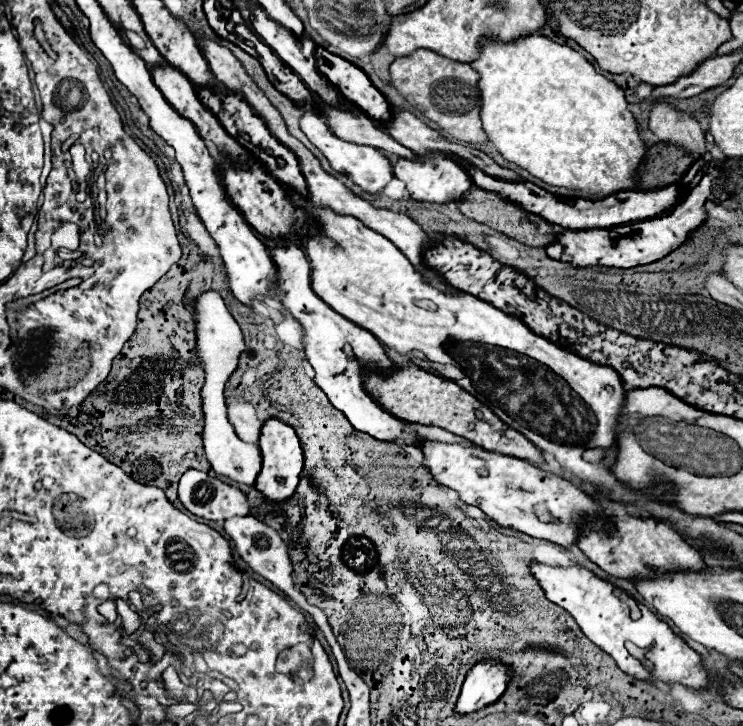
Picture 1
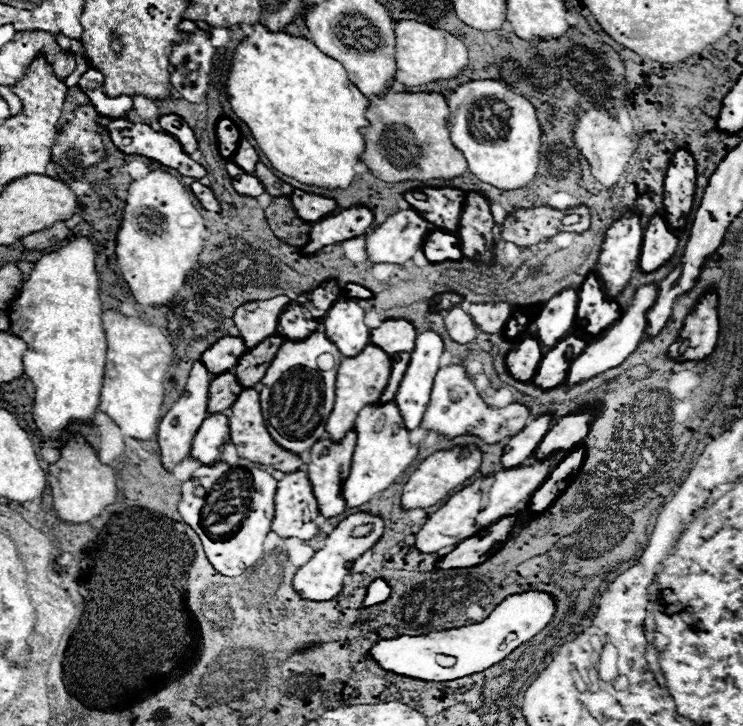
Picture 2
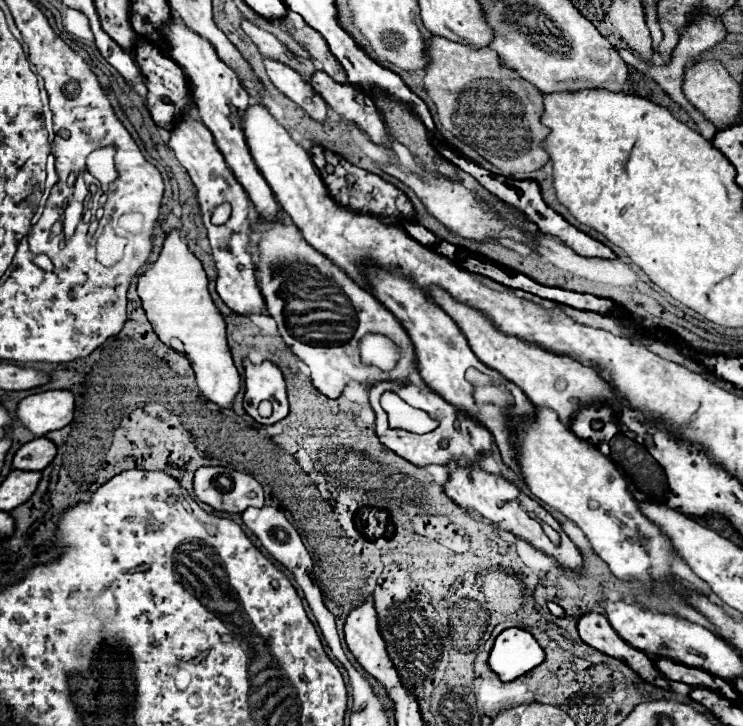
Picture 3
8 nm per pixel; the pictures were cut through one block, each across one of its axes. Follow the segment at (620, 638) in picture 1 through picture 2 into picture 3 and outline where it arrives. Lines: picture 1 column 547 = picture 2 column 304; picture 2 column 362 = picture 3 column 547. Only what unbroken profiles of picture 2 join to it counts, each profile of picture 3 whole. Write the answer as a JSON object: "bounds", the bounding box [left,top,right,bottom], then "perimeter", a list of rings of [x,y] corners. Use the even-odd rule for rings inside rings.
{"bounds":[444,466,582,570],"perimeter":[[[456,466],[456,468],[452,468],[450,474],[448,474],[448,480],[446,480],[446,484],[444,484],[444,492],[446,492],[456,504],[478,510],[484,518],[492,520],[500,530],[508,530],[508,532],[512,532],[514,536],[518,536],[520,540],[526,540],[526,542],[534,544],[538,550],[542,550],[542,552],[546,552],[546,554],[558,558],[562,566],[570,568],[570,570],[580,570],[580,568],[582,568],[582,556],[580,556],[578,548],[572,544],[572,540],[562,532],[560,524],[558,524],[538,502],[534,502],[534,500],[528,498],[526,494],[522,496],[522,492],[520,492],[510,480],[504,480],[502,476],[490,474],[490,472],[486,472],[486,470],[482,470],[482,468],[476,468],[476,466],[466,466],[466,468]],[[516,498],[520,500],[520,504],[516,502]],[[528,510],[534,512],[536,516],[530,518],[530,516],[528,516]],[[544,524],[552,526],[552,528],[560,534],[560,544],[554,544],[554,542],[544,534],[544,530],[542,530]]]}

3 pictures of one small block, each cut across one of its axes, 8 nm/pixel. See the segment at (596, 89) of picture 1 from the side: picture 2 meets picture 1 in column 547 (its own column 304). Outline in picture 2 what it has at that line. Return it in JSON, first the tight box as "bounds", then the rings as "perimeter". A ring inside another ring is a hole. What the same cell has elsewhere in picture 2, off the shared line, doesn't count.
{"bounds":[226,24,368,188],"perimeter":[[[254,24],[254,34],[252,36],[246,36],[234,50],[234,56],[232,56],[232,66],[230,66],[230,72],[228,72],[228,80],[226,80],[226,94],[228,94],[228,100],[230,100],[230,108],[232,112],[250,128],[254,140],[258,140],[258,146],[262,148],[262,152],[266,154],[266,158],[270,160],[270,164],[286,174],[286,176],[292,176],[296,178],[298,182],[304,182],[304,184],[312,184],[312,186],[322,186],[322,188],[348,188],[348,184],[354,180],[356,172],[354,172],[354,164],[358,164],[358,156],[364,152],[364,138],[362,134],[358,132],[358,128],[362,126],[368,126],[368,120],[364,116],[366,112],[366,106],[368,106],[368,100],[366,96],[348,80],[344,68],[340,62],[336,62],[334,58],[326,56],[324,52],[320,52],[310,40],[302,38],[302,36],[292,36],[292,34],[286,34],[286,32],[270,32],[264,24]]]}

